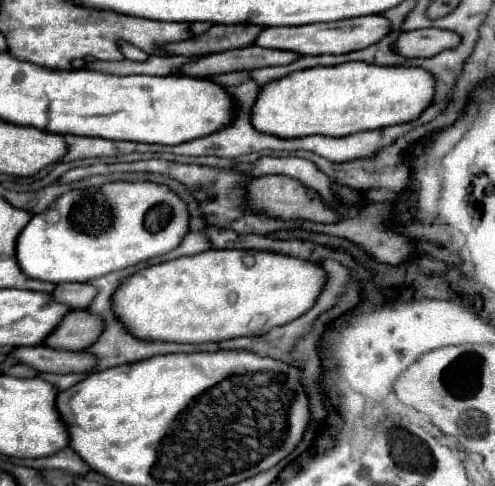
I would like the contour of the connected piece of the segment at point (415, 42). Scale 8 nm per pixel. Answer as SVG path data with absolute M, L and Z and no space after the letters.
M416 29L402 33L394 47L404 57L434 57L450 47L458 47L458 43L460 39L454 31Z

